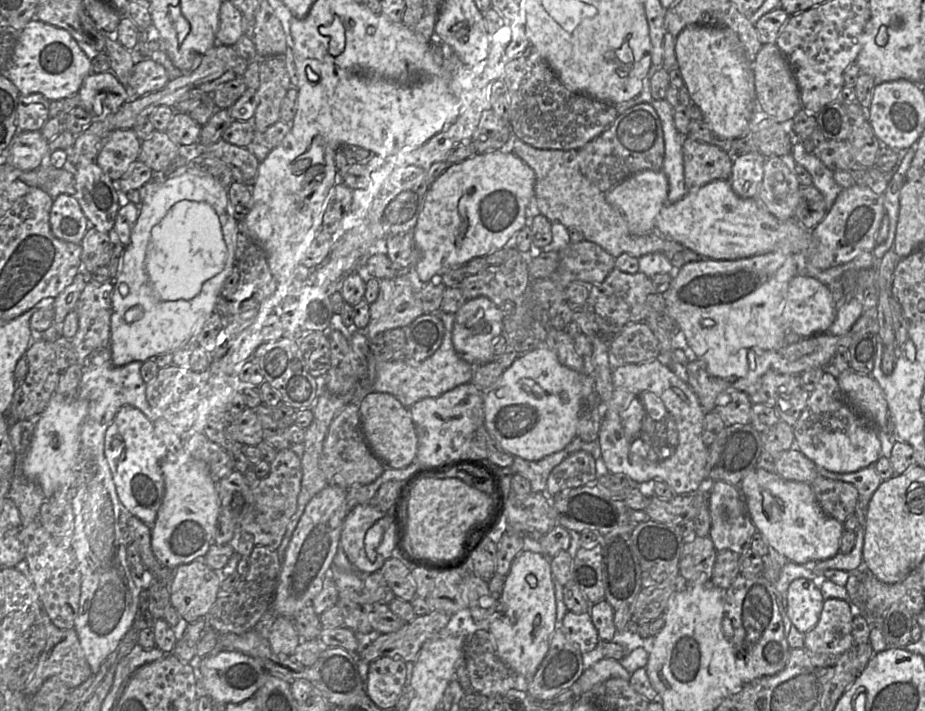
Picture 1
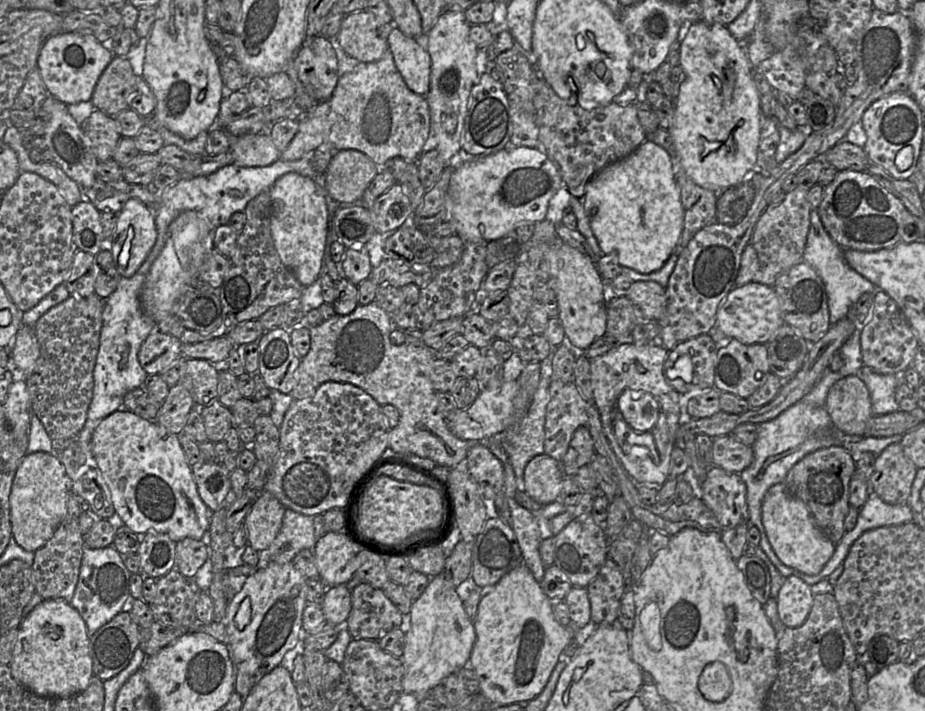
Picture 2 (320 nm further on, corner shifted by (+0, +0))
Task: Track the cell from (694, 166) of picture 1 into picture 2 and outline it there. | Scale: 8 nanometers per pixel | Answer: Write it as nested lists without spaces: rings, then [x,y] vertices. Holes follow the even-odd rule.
[[[678,167],[676,181],[680,187],[680,199],[684,210],[683,231],[673,251],[679,256],[698,231],[717,222],[716,204],[719,192],[697,185]]]

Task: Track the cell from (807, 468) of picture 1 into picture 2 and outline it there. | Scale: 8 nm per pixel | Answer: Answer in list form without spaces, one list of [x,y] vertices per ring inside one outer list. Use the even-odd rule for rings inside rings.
[[[732,435],[713,439],[712,464],[730,473],[741,473],[754,459],[751,446],[747,446]]]

